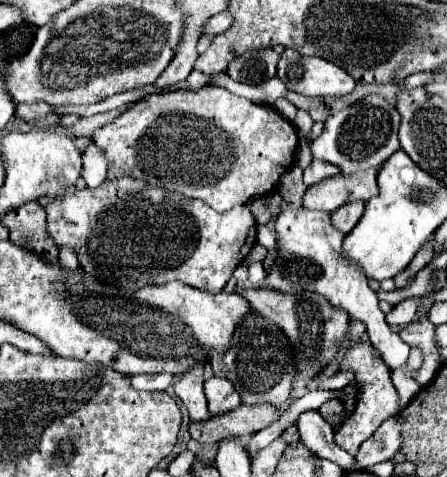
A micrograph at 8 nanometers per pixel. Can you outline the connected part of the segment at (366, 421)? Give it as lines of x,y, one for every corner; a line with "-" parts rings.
363,342
353,344
341,362
341,370
347,370
347,368
351,368
355,372
355,382
359,384
361,398
359,398
357,408
351,414
351,418
335,430
335,442
341,444
341,448
347,450
349,454
357,454
361,442
365,442
369,436
373,436
373,432
379,428
379,424
397,412
399,394
391,382
389,366
383,362
383,358
379,358
379,352
375,352
373,346
363,344

